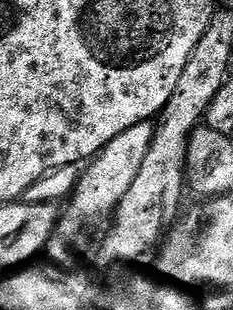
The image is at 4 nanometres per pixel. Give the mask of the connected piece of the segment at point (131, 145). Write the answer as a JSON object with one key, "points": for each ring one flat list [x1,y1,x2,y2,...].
{"points":[[153,121,135,123,135,127,127,127,123,135,115,135,115,139,111,139,111,143,107,143,107,147,84,166,80,182,68,198,69,206,60,214,57,231,47,246,47,257,57,264,54,266,68,266,65,264,73,257,73,249,69,244,84,231,85,224,92,217,108,218,116,210,123,195,127,195,127,187,135,183,135,175,139,175,139,167,143,167,143,159,151,148,154,130]]}

